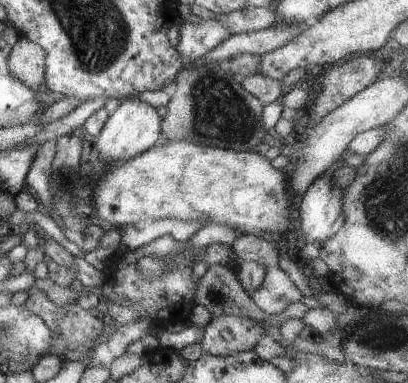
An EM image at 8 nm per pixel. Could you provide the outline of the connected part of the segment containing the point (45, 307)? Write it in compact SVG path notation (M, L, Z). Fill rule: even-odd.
M30 287L27 292L29 296L24 306L37 314L48 325L52 333L51 352L48 355L62 355L68 361L80 360L86 350L91 350L93 341L99 338L109 322L108 316L105 316L101 311L99 312L97 308L84 310L76 302L58 306L49 299L44 291L36 287Z

